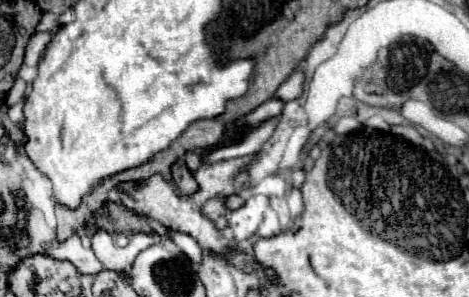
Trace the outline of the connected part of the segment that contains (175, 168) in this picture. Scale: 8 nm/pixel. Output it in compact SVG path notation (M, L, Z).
M178 161L178 163L172 165L172 177L174 177L174 185L176 185L176 189L180 191L180 195L188 197L188 195L192 195L192 193L198 191L196 179L194 179L192 173L184 167L182 161Z

